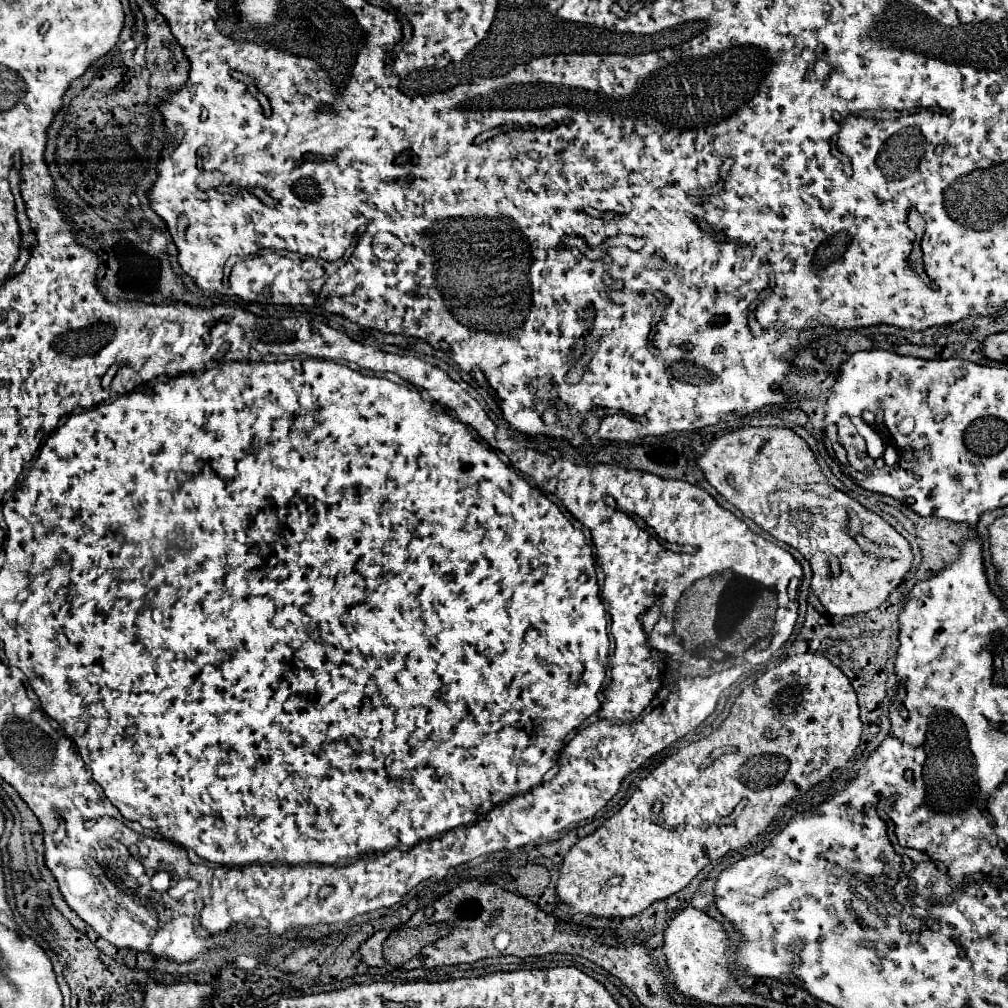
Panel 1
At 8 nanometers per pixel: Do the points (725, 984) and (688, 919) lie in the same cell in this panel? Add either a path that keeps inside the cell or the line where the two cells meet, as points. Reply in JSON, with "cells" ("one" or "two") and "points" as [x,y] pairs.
{"cells":"one","points":[[716,973],[698,925]]}

